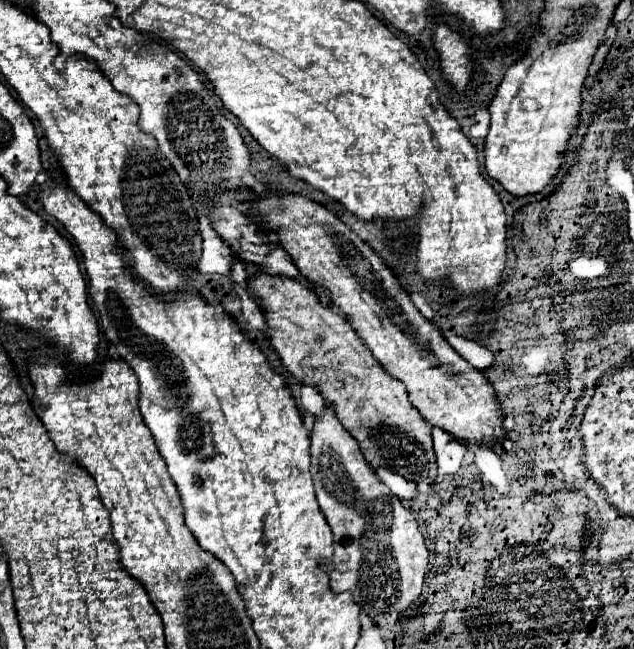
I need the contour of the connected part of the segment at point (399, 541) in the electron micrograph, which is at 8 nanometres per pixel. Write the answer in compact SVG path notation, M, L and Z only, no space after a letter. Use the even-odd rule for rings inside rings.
M326 405L322 417L316 419L314 431L310 437L310 455L312 455L312 479L316 489L318 505L332 527L334 533L334 571L330 573L330 587L336 593L350 591L354 601L360 605L368 617L392 629L394 623L402 617L402 611L408 609L420 595L424 575L428 571L428 549L424 545L424 537L418 531L418 523L408 509L400 503L400 499L376 479L370 465L364 461L364 455L352 435L338 423L332 407Z

